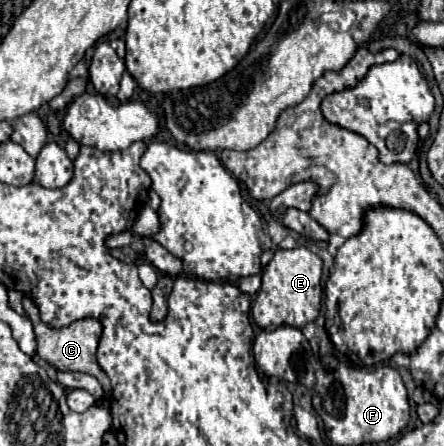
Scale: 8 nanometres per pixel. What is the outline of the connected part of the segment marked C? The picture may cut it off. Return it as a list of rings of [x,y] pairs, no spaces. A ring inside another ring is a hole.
[[[22,297],[22,307],[28,315],[28,319],[34,325],[34,333],[36,333],[36,355],[46,361],[48,365],[52,365],[58,371],[80,371],[80,373],[88,373],[94,375],[104,389],[104,397],[108,399],[111,396],[110,379],[106,377],[106,373],[100,369],[98,361],[96,361],[96,347],[98,347],[98,339],[102,335],[102,325],[98,319],[82,319],[82,321],[74,321],[70,323],[66,329],[50,329],[46,323],[40,321],[38,317],[38,307],[34,305],[34,301],[30,301],[30,297]]]

